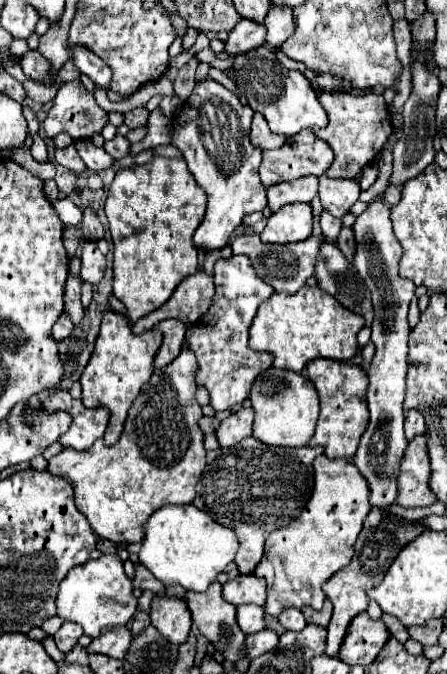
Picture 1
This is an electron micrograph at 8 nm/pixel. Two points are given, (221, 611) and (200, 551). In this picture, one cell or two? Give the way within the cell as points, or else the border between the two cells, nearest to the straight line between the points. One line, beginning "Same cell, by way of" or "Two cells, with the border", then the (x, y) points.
Two cells, with the border (187, 591), (205, 593), (207, 589), (210, 587), (210, 584), (216, 581)

